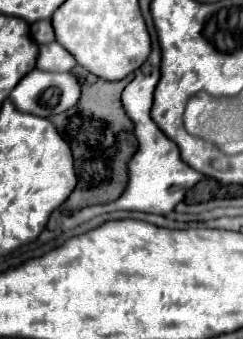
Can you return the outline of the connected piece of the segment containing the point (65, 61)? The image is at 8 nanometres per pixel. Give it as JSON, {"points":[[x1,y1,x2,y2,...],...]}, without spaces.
{"points":[[53,41,47,45,39,45,37,67,43,71,71,71,75,67,75,57,57,41]]}

